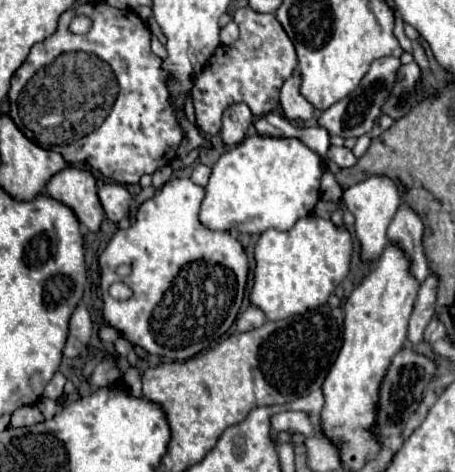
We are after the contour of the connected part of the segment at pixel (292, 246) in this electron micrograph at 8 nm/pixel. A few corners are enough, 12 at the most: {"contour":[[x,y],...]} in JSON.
{"contour":[[306,216],[256,242],[252,304],[282,320],[348,276],[352,236]]}

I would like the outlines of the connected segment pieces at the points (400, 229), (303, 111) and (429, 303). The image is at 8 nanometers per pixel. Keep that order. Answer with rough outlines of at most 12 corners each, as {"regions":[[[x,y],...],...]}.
{"regions":[[[402,202],[388,226],[388,238],[412,260],[422,282],[430,274],[424,256],[420,216]],[[296,70],[282,86],[280,104],[286,118],[306,122],[314,106],[300,94]],[[430,274],[420,284],[412,310],[408,340],[422,340],[434,314],[438,276]]]}

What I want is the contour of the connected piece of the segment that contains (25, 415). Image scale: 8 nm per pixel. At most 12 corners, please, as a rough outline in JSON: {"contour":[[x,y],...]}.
{"contour":[[22,406],[12,414],[10,426],[32,426],[44,420],[38,406]]}

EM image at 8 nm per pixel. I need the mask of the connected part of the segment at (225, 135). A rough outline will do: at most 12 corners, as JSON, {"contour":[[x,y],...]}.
{"contour":[[244,102],[232,104],[222,116],[222,140],[238,144],[254,116]]}

